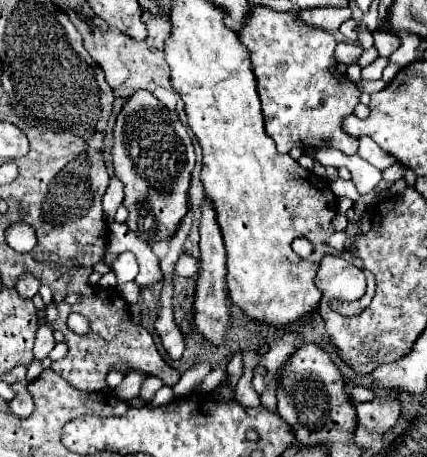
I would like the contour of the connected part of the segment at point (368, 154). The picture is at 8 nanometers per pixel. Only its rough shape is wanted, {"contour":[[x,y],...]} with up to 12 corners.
{"contour":[[370,137],[360,139],[360,157],[380,171],[396,163]]}

